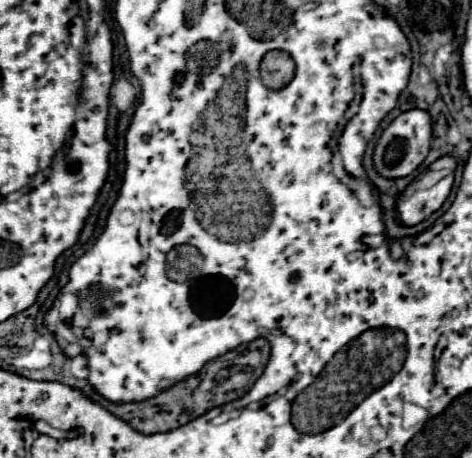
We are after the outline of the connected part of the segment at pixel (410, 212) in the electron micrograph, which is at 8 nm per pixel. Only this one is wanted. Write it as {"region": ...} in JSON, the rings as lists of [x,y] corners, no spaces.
{"region":[[[454,173],[442,177],[434,187],[424,189],[424,191],[404,191],[396,203],[398,207],[398,219],[404,225],[416,225],[430,217],[434,211],[442,207],[446,197],[450,195],[454,185]]]}

